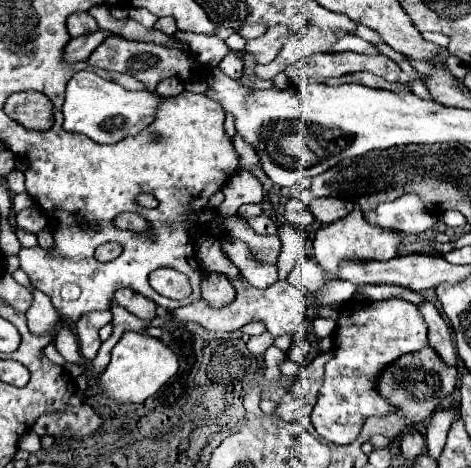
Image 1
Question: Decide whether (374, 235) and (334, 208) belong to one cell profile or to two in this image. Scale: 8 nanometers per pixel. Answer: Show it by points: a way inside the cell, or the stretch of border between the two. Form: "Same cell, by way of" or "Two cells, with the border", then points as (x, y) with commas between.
Two cells, with the border (328, 224), (344, 219), (346, 216), (348, 216), (348, 214), (350, 214), (350, 212), (353, 212), (357, 207)

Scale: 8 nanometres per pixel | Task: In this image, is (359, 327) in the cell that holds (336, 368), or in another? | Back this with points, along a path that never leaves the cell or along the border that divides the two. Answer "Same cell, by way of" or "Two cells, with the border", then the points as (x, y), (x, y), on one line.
Same cell, by way of (358, 350)

